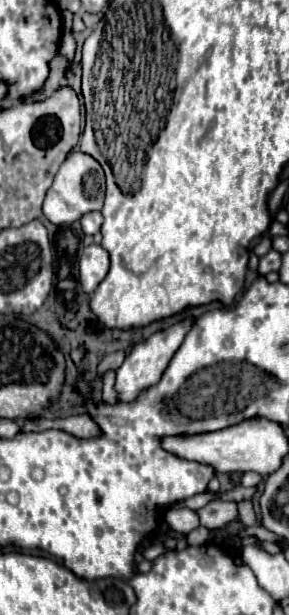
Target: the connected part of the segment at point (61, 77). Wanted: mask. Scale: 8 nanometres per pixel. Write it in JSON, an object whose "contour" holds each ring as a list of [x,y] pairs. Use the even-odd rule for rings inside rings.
{"contour":[[[57,53],[51,61],[49,61],[49,77],[45,79],[45,85],[25,97],[21,97],[21,101],[29,101],[29,103],[37,103],[37,101],[45,101],[47,97],[51,97],[55,91],[63,89],[69,85],[69,79],[67,79],[67,71],[69,71],[71,63],[61,55]]]}

